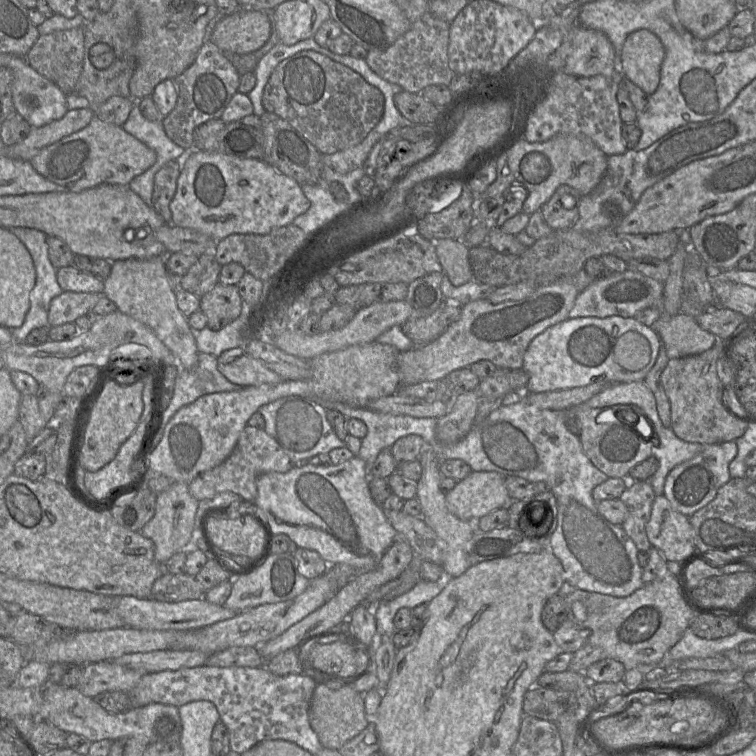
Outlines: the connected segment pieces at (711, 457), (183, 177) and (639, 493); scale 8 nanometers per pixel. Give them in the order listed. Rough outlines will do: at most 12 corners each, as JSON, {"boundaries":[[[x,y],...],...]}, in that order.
{"boundaries":[[[735,441],[708,444],[664,484],[689,517],[731,479]],[[192,150],[173,225],[269,234],[310,205],[264,160]],[[648,481],[628,482],[621,526],[639,551],[652,546],[646,525],[655,497]]]}

